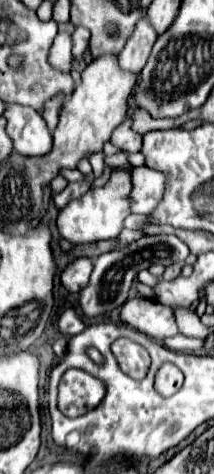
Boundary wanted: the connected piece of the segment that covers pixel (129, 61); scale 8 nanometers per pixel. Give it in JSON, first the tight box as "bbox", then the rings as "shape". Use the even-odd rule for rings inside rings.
{"bbox":[119,18,157,108],"shape":[[[143,18],[137,24],[137,28],[135,28],[133,36],[129,38],[129,42],[125,44],[123,52],[119,54],[119,66],[123,70],[133,72],[137,76],[137,82],[133,86],[133,92],[131,92],[131,96],[127,100],[127,106],[129,108],[137,108],[137,104],[135,104],[135,92],[137,92],[137,86],[141,82],[141,70],[145,68],[145,64],[149,60],[149,54],[151,54],[151,48],[155,44],[155,40],[157,40],[157,34],[153,32],[149,20]]]}

